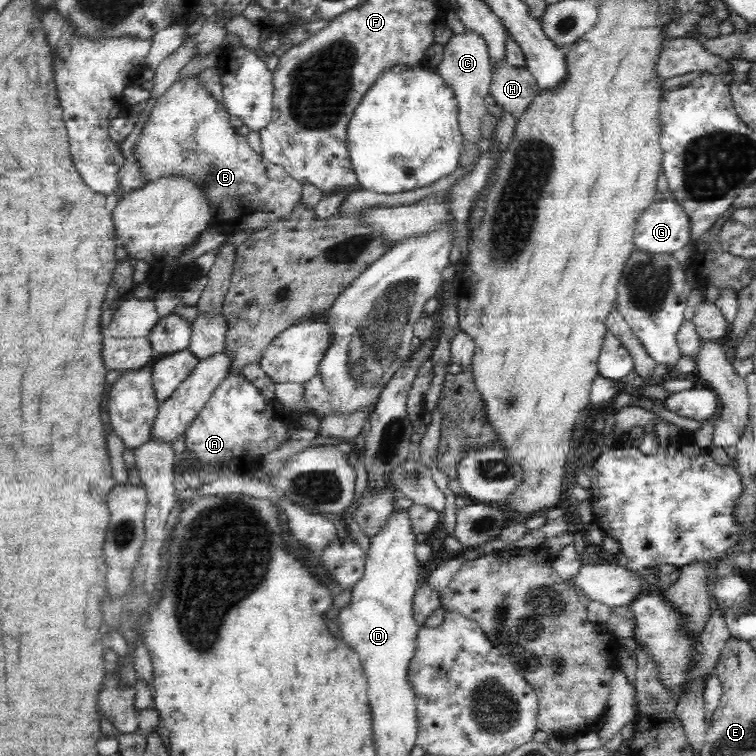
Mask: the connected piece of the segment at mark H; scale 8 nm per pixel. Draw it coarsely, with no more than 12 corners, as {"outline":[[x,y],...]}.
{"outline":[[502,63],[489,94],[517,119],[541,92],[527,68]]}

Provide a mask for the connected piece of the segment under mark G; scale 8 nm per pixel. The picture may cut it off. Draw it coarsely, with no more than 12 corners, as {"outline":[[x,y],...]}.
{"outline":[[669,195],[644,210],[634,251],[674,255],[691,222]]}

